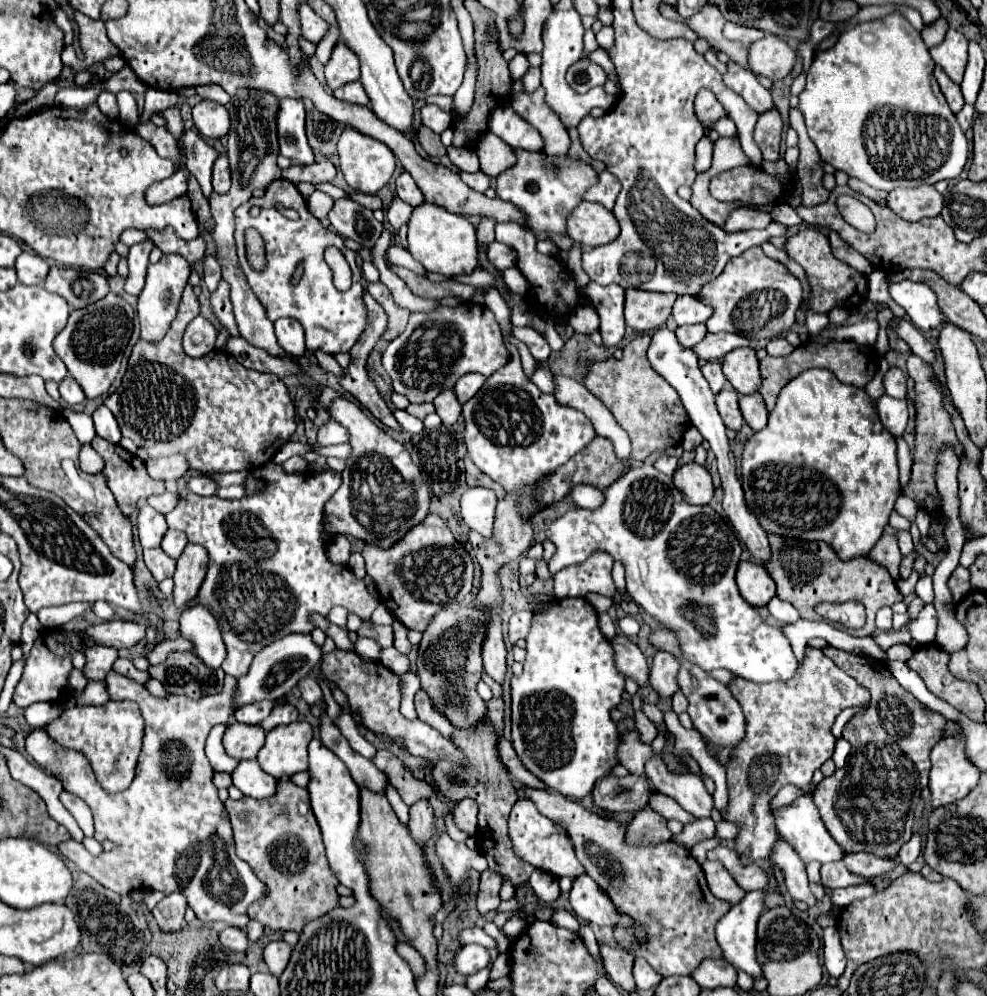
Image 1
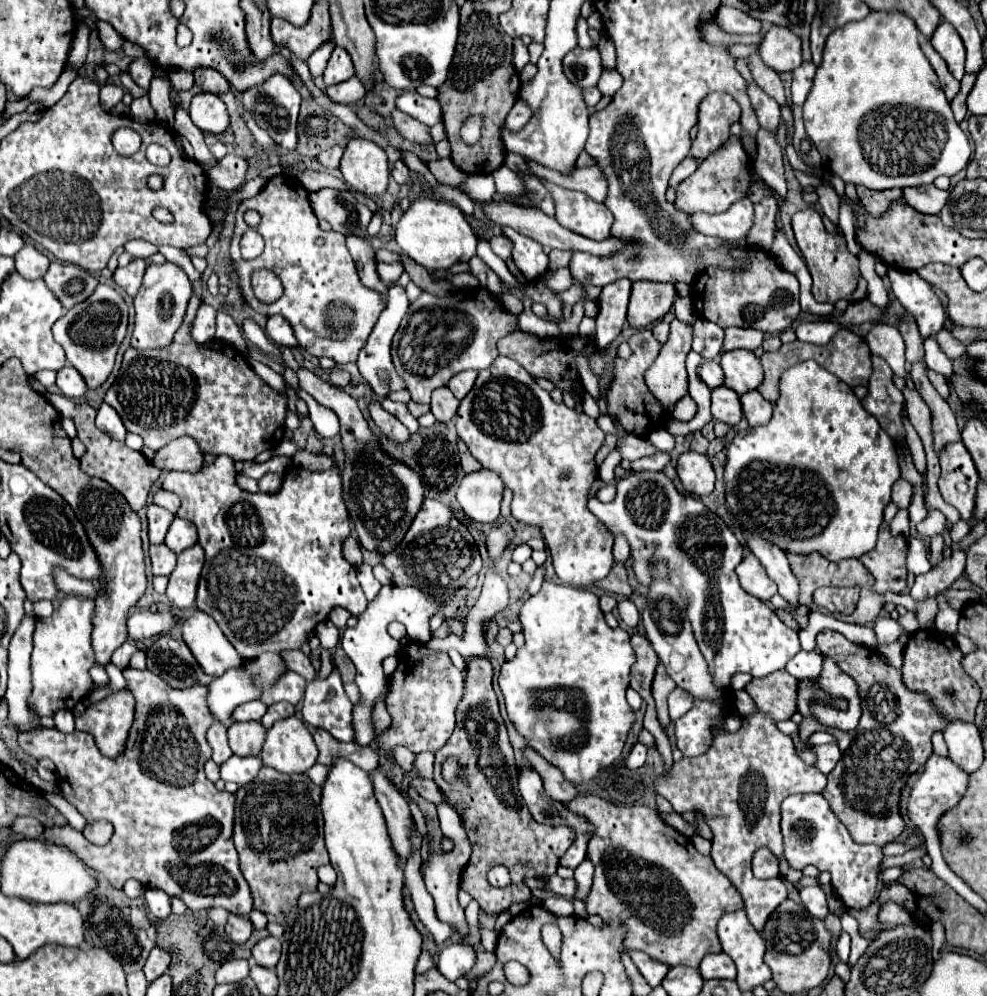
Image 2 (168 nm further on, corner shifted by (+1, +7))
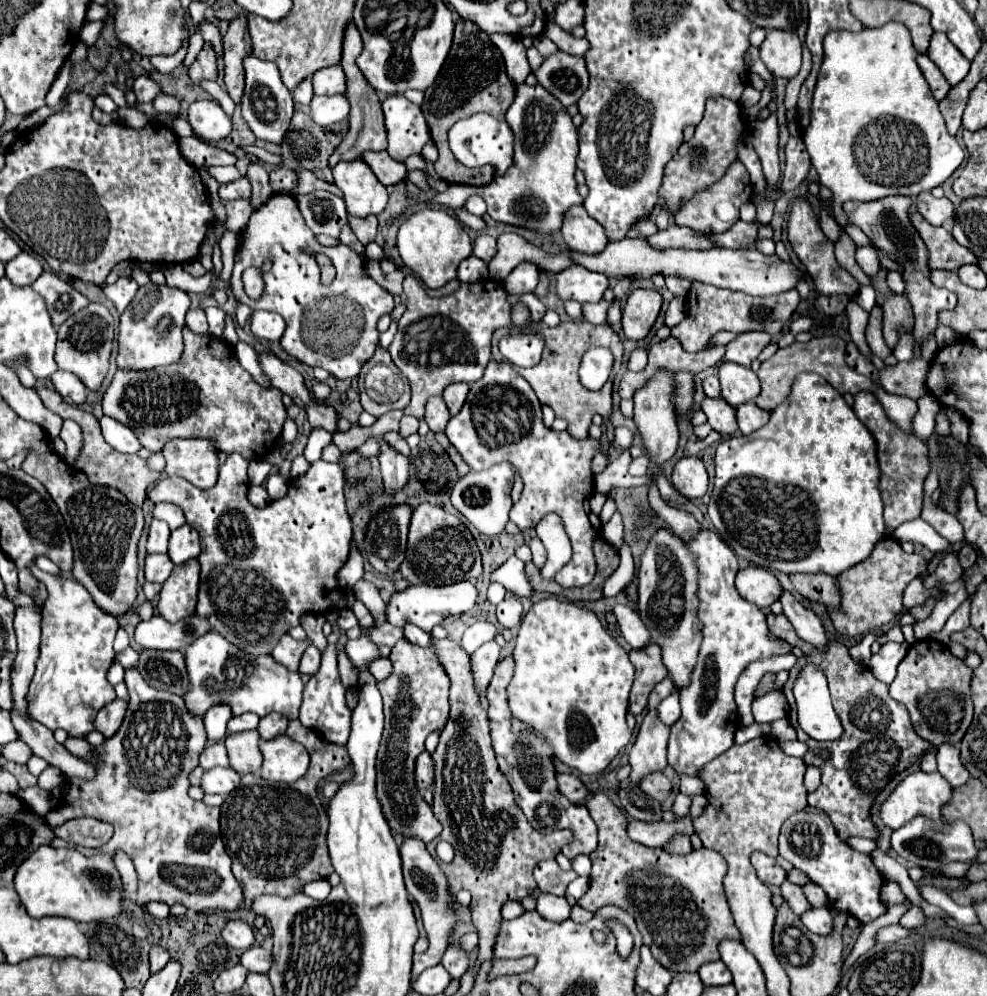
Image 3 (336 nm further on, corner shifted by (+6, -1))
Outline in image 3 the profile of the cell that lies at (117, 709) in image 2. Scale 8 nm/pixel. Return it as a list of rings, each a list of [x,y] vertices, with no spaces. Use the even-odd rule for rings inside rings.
[[[115,699],[109,705],[105,705],[97,713],[97,719],[95,719],[97,731],[101,731],[109,739],[119,729],[119,725],[125,717],[125,711],[127,711],[127,701],[123,701],[123,699]]]

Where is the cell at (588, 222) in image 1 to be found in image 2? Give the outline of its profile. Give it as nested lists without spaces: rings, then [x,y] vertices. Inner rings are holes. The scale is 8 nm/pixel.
[[[554,183],[546,185],[556,201],[556,221],[560,225],[594,241],[604,241],[610,237],[614,217],[604,203],[596,203],[580,191],[562,189]]]

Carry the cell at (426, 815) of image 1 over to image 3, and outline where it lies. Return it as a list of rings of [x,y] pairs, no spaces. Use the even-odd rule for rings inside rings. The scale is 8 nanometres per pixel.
[[[453,943],[453,945],[449,945],[447,953],[443,955],[441,965],[449,971],[449,975],[451,975],[453,979],[461,979],[461,975],[469,969],[467,955],[465,955],[461,949],[457,949],[457,945],[455,945],[455,943]]]

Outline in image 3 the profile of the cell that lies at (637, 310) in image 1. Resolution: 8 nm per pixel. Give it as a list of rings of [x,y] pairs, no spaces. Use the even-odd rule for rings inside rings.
[[[655,289],[631,291],[623,307],[623,331],[627,339],[641,341],[651,331],[661,309],[661,295]]]

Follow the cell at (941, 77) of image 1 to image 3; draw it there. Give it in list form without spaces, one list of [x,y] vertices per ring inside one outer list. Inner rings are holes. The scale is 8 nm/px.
[[[917,55],[917,63],[919,63],[919,69],[923,71],[923,75],[925,75],[925,79],[927,79],[927,83],[931,87],[931,91],[933,91],[933,97],[937,101],[941,101],[949,93],[949,89],[951,89],[947,79],[943,77],[939,67],[927,55]]]

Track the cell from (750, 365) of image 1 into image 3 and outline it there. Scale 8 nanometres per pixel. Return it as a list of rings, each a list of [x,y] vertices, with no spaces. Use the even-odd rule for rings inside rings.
[[[721,363],[719,381],[721,397],[733,407],[753,401],[761,393],[759,377],[749,367],[741,367],[737,363]]]

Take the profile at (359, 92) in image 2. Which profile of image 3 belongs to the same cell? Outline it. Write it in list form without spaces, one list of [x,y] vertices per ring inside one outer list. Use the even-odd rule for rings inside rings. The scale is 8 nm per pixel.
[[[331,95],[331,97],[313,97],[311,101],[311,119],[319,127],[329,127],[347,119],[349,103],[345,95]]]

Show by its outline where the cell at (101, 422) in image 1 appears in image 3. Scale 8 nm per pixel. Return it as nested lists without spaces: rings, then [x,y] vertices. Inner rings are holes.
[[[111,417],[101,419],[101,431],[103,431],[105,441],[121,453],[137,453],[141,449],[139,439],[135,437],[133,429],[127,429],[127,425],[123,425]]]

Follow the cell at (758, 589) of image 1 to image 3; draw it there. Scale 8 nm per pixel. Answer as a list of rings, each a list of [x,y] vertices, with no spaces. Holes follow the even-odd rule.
[[[751,565],[737,573],[735,585],[737,585],[739,595],[745,601],[755,603],[761,609],[771,607],[783,591],[779,579],[771,571],[763,567],[751,567]]]

